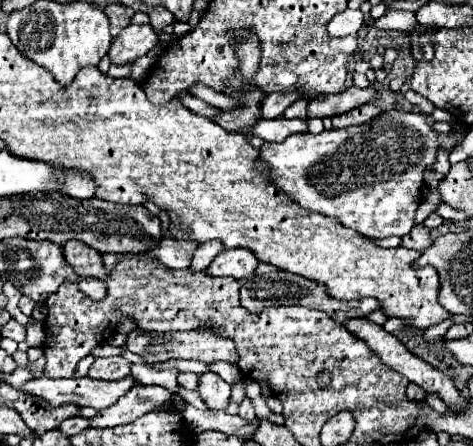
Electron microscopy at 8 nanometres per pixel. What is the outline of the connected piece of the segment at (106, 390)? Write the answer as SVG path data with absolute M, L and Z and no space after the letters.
M41 376L25 382L23 386L19 386L19 390L35 398L43 398L51 406L75 404L75 406L91 406L95 410L103 410L113 402L117 402L133 386L135 382L131 376L117 382L99 382L93 378L51 380L47 376Z

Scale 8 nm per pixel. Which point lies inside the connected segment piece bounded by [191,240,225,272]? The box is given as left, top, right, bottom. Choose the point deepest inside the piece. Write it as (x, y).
(206, 252)

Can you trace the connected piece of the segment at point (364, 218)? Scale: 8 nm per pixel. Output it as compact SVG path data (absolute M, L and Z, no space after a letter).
M383 112L367 124L343 128L343 130L325 130L317 136L313 134L293 134L279 144L263 142L259 150L259 170L263 164L271 164L269 176L275 186L285 190L301 208L339 218L345 226L361 232L367 238L387 238L387 236L405 236L415 224L415 212L423 200L423 172L435 164L439 150L439 134L427 122L423 114L411 112Z

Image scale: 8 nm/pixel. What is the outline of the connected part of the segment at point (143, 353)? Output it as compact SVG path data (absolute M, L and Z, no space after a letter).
M209 328L189 330L189 332L167 332L167 334L147 334L141 329L136 329L128 334L127 349L151 364L167 362L167 360L181 360L181 358L193 358L193 360L201 360L207 364L219 362L219 360L229 362L229 364L237 364L237 358L239 358L233 340L217 336Z

